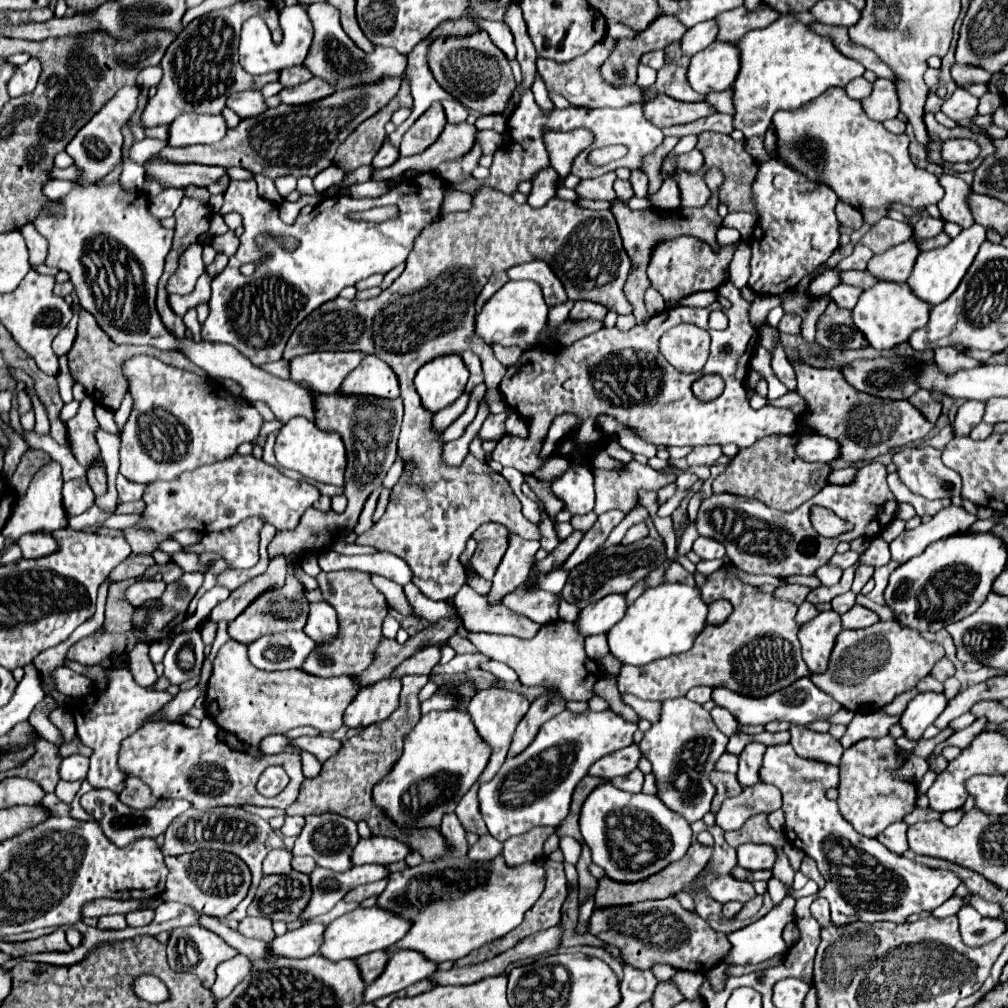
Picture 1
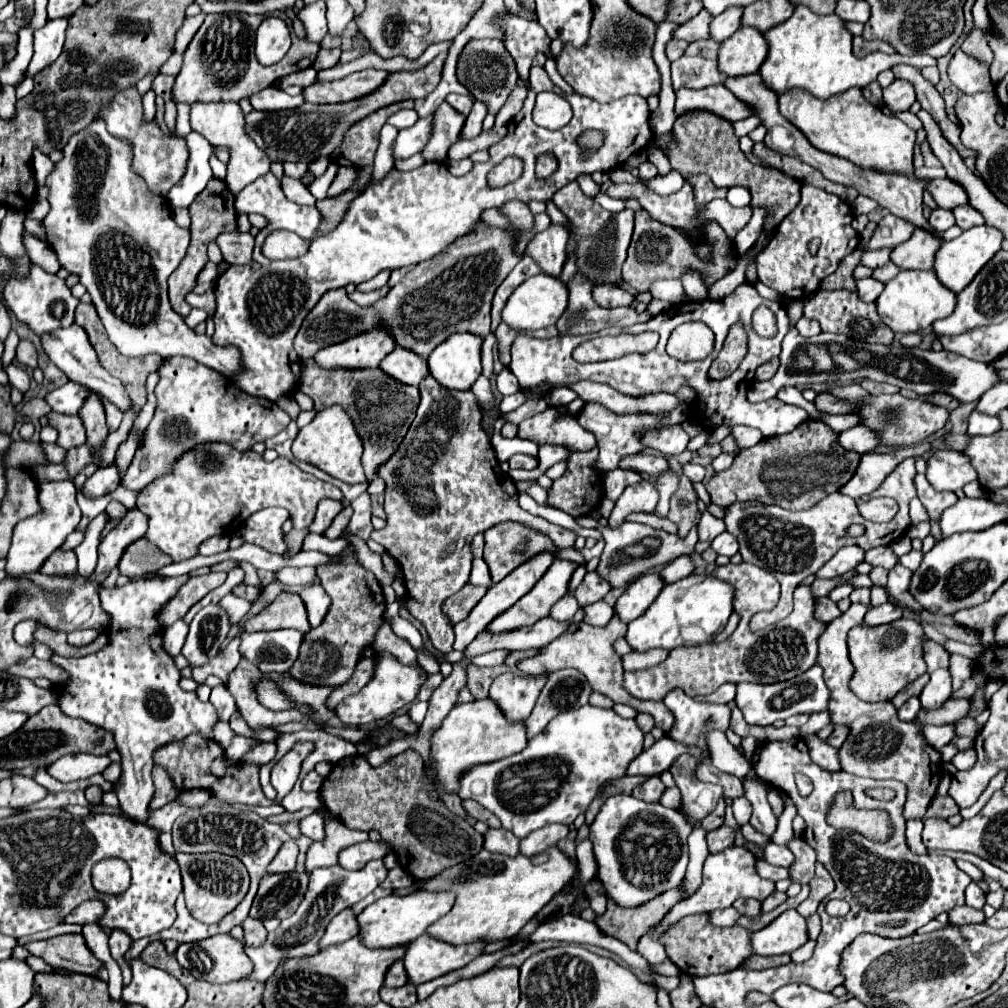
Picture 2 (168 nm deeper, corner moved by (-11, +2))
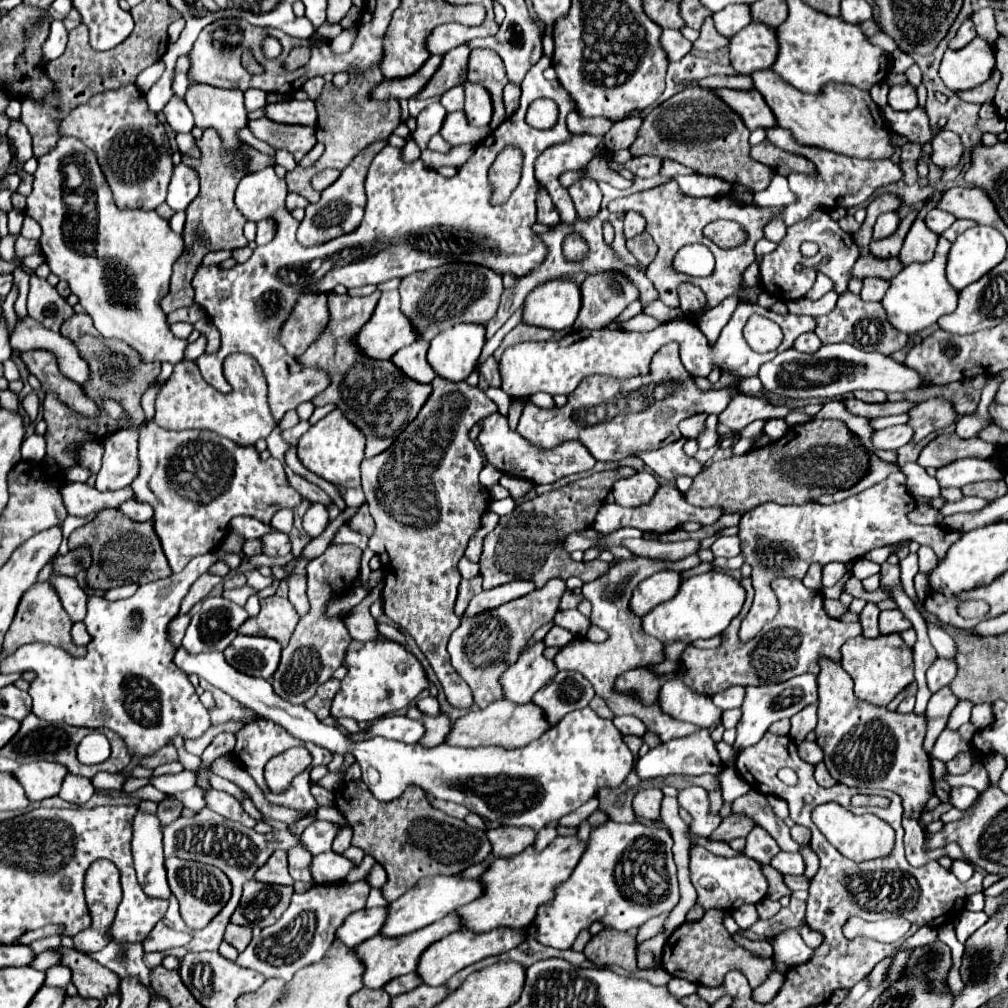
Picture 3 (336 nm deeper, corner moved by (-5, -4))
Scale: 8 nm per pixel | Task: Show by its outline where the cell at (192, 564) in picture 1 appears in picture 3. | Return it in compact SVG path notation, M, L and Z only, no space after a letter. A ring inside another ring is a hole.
M257 569L248 570L244 574L247 579L246 584L257 591L261 591L270 586L274 580L274 577L261 575Z

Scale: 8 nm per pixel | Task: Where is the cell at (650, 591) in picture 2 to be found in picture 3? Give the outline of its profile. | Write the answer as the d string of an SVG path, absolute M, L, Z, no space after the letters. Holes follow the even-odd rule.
M657 572L649 578L645 578L637 590L633 590L629 608L635 616L645 616L647 612L651 612L657 604L669 600L675 596L675 592L679 590L681 584L681 576L677 572Z

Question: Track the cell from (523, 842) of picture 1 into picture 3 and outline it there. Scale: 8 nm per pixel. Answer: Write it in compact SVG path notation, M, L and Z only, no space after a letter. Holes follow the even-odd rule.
M547 826L545 830L537 832L537 838L535 838L535 842L533 842L533 848L535 848L535 850L543 850L543 848L549 846L555 838L557 838L557 830L555 830L553 826Z

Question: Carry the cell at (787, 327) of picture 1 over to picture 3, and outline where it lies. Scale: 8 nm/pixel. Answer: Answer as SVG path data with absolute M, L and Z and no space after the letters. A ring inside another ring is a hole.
M805 332L805 334L801 334L801 336L795 340L793 346L795 346L797 350L803 350L803 352L813 352L813 350L817 350L817 348L821 346L821 340L817 338L815 332Z

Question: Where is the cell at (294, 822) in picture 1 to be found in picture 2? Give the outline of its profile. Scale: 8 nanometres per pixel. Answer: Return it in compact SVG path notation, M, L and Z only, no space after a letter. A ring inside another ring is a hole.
M311 814L301 820L301 834L305 834L311 840L323 840L325 836L325 820L321 814Z

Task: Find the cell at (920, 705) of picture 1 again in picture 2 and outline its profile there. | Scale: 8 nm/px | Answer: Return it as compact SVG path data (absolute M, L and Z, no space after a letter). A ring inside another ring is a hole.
M939 668L931 674L929 684L923 688L919 700L923 708L939 708L945 700L951 698L951 674L947 668Z

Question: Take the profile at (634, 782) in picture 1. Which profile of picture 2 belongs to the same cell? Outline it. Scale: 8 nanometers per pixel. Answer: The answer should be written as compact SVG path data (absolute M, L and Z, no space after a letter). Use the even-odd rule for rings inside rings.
M653 776L647 782L643 782L641 786L637 786L633 790L633 796L637 800L643 800L643 802L659 802L663 792L665 792L665 784L657 776Z

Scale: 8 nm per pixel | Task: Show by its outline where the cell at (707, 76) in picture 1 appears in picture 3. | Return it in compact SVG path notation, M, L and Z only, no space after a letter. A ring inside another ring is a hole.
M751 22L729 40L729 60L737 74L753 74L765 70L777 58L775 30L765 24Z

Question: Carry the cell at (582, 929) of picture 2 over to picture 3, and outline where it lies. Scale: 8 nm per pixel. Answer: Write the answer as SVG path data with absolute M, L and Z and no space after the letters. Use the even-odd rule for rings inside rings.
M671 978L671 980L667 982L667 990L669 990L675 998L683 998L683 996L695 994L695 988L697 988L697 984L687 982L687 980L681 980L681 978Z

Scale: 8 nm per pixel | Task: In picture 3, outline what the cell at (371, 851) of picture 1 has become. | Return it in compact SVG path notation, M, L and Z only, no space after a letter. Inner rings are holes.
M325 852L313 858L311 874L317 884L337 884L343 882L353 868L357 868L357 864L343 854Z

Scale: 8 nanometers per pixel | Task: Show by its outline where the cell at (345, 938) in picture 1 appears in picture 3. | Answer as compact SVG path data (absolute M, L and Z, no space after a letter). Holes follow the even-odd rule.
M455 876L423 878L407 894L403 894L399 900L389 904L389 908L387 908L389 912L387 912L387 918L385 918L379 934L383 934L387 938L397 938L397 936L417 932L417 930L441 920L443 916L451 914L453 910L457 910L457 906L469 904L471 900L475 900L481 894L481 890L483 890L483 886L477 880L459 880Z

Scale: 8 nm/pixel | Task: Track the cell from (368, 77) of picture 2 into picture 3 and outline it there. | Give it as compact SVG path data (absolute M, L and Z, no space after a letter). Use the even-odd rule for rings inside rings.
M429 56L427 62L413 74L407 78L385 78L383 82L379 82L377 86L373 86L371 96L375 100L401 100L401 98L413 98L417 94L417 90L421 90L421 86L425 86L425 82L429 82L429 78L435 74L437 66L441 64L439 56Z

